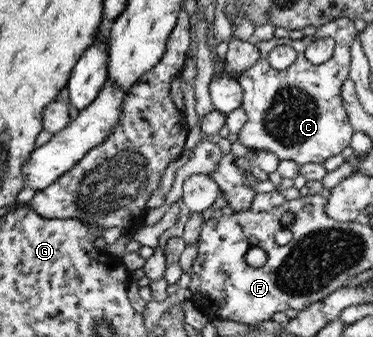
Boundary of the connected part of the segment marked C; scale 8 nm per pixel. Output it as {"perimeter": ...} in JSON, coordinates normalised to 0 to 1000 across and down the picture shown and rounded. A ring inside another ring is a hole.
{"perimeter":[[[917,47],[855,77],[839,104],[807,116],[729,107],[697,125],[678,113],[676,131],[692,145],[694,169],[635,234],[649,264],[646,318],[662,344],[635,395],[643,427],[665,445],[713,445],[748,475],[783,475],[802,493],[863,487],[874,469],[933,436],[946,386],[920,318],[912,258],[933,234],[938,134],[957,98],[944,59]],[[858,110],[893,110],[893,151],[874,181],[845,193],[818,172],[812,154],[831,125]],[[756,134],[783,142],[794,172],[777,196],[740,208],[718,190],[713,163],[737,136]]]}

